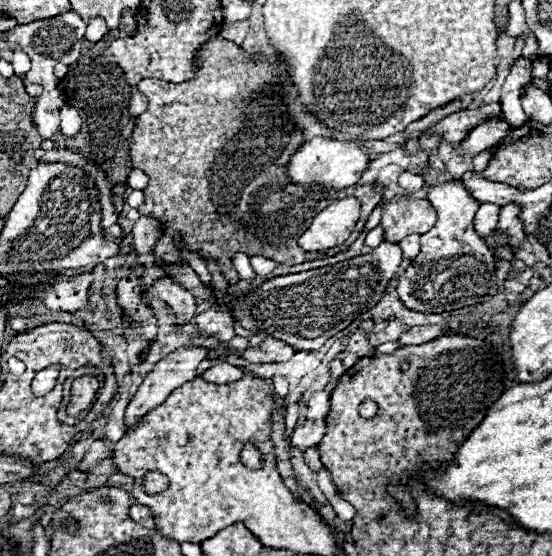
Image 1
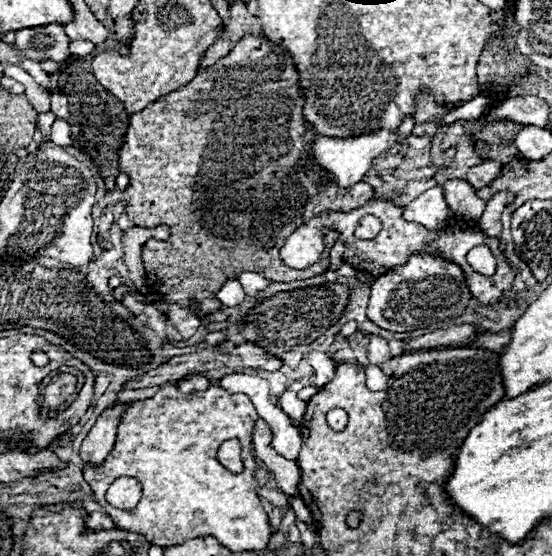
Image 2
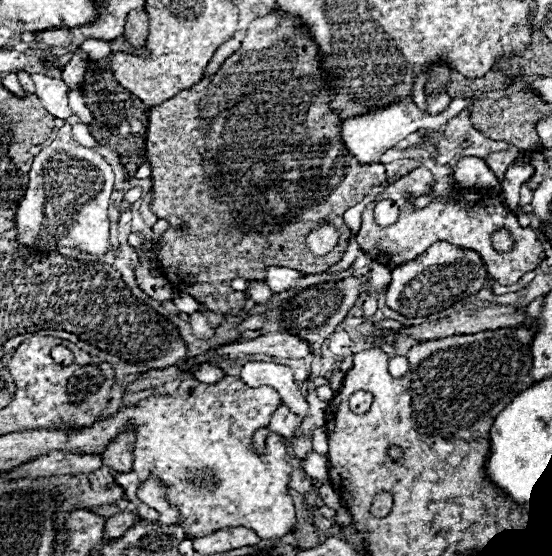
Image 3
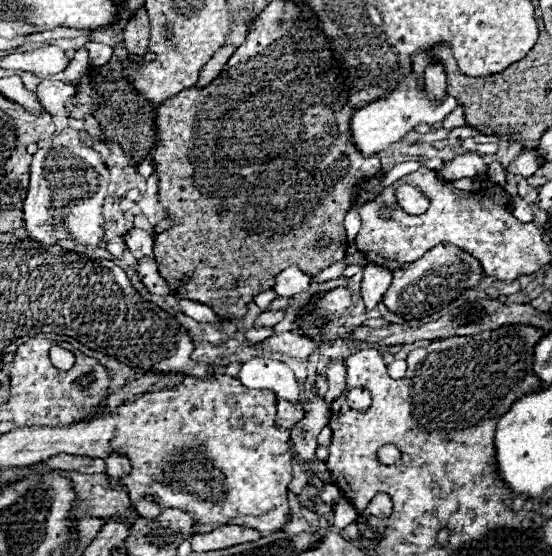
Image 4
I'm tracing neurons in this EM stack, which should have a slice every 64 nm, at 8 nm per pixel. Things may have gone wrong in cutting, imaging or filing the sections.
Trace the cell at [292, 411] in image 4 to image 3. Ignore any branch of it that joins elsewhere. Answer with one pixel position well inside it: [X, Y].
[286, 424]

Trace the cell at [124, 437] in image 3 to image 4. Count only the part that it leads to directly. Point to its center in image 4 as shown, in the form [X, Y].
[118, 466]

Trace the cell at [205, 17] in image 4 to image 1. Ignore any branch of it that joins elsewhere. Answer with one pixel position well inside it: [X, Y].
[180, 12]

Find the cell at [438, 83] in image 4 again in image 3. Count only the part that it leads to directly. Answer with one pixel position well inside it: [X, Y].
[437, 105]

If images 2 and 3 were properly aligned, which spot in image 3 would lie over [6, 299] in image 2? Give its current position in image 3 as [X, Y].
[28, 297]

